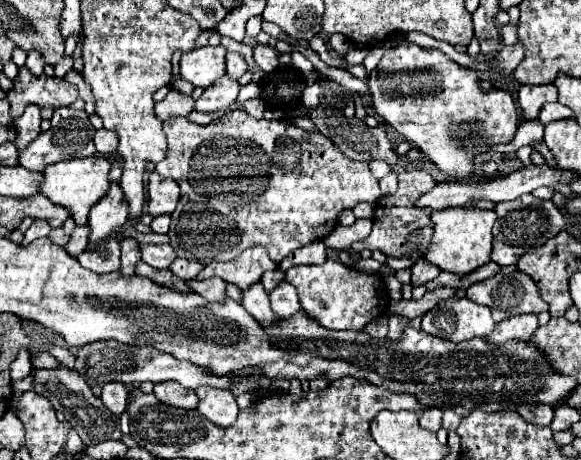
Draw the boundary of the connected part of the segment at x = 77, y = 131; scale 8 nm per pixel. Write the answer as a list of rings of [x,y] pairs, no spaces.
[[[60,107],[52,115],[52,127],[48,131],[42,131],[36,137],[36,141],[32,141],[28,145],[26,151],[20,151],[20,165],[28,167],[30,171],[44,171],[44,167],[58,163],[58,161],[90,157],[96,153],[94,133],[96,133],[96,129],[92,127],[86,111],[76,111],[72,107]]]

